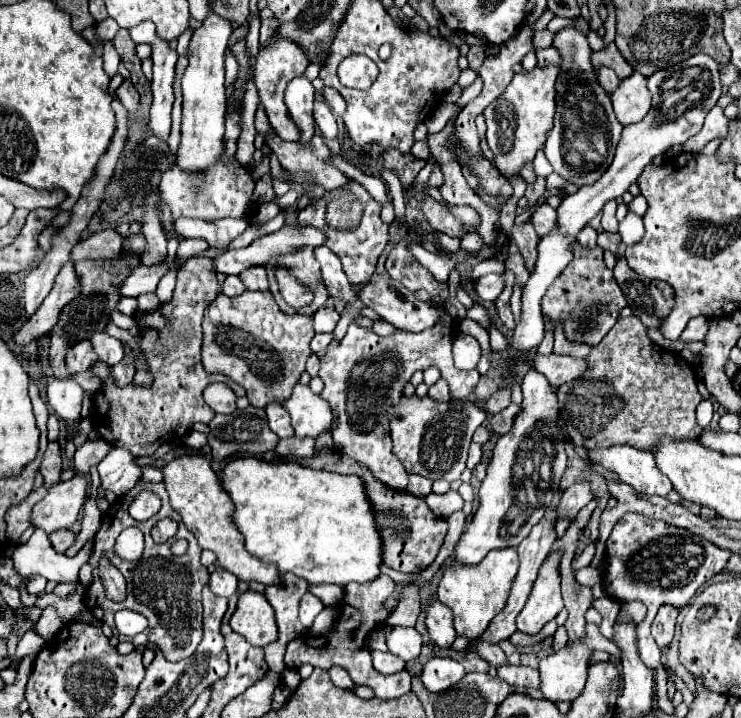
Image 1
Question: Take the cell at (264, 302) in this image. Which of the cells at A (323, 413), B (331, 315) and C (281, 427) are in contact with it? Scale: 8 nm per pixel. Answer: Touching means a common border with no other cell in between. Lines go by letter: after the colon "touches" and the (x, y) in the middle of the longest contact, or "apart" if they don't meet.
A: touches (291, 392)
B: touches (312, 324)
C: touches (273, 403)

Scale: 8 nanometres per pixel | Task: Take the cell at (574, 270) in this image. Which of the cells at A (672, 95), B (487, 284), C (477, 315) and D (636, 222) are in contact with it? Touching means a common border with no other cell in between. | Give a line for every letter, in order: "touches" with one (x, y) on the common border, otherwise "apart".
A: touches (556, 278)
B: apart
C: apart
D: apart

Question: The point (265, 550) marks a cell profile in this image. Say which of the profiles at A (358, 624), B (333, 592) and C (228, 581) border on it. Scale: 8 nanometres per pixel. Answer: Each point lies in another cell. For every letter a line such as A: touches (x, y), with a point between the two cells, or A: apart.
A: touches (362, 583)
B: touches (326, 583)
C: apart

